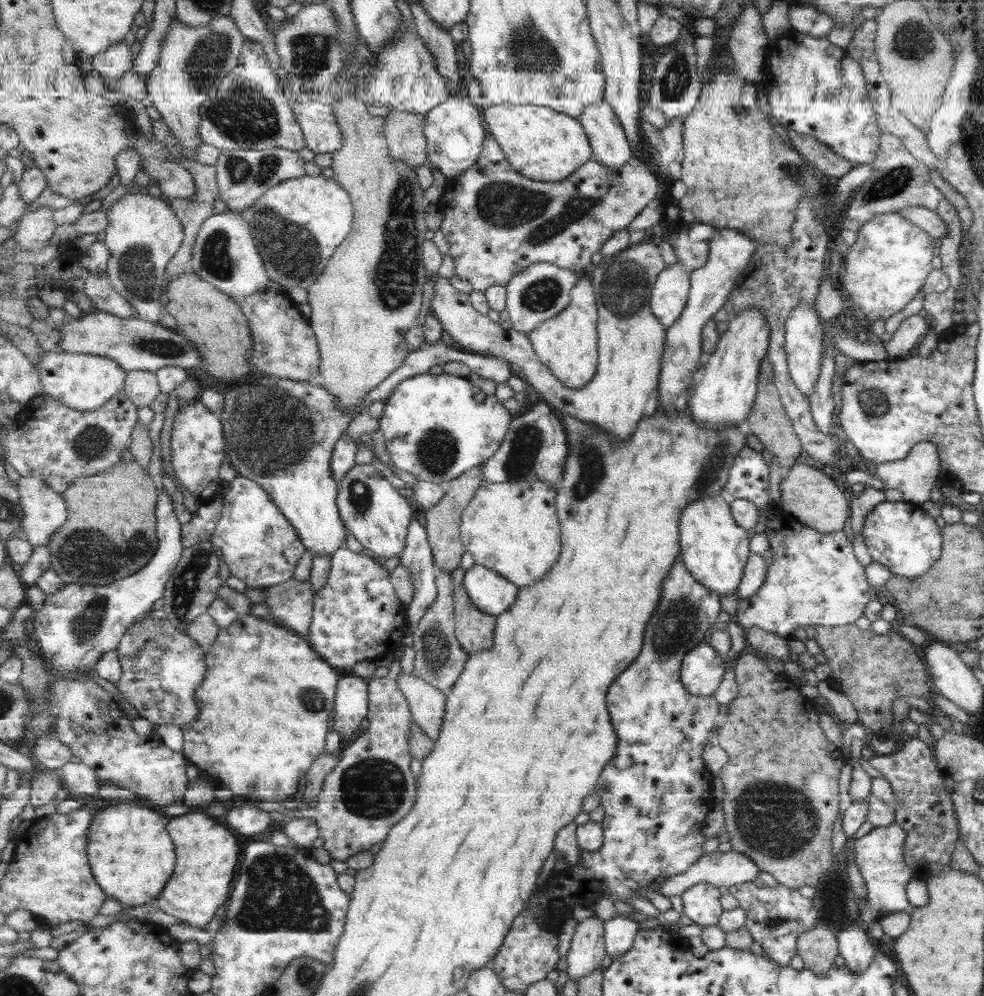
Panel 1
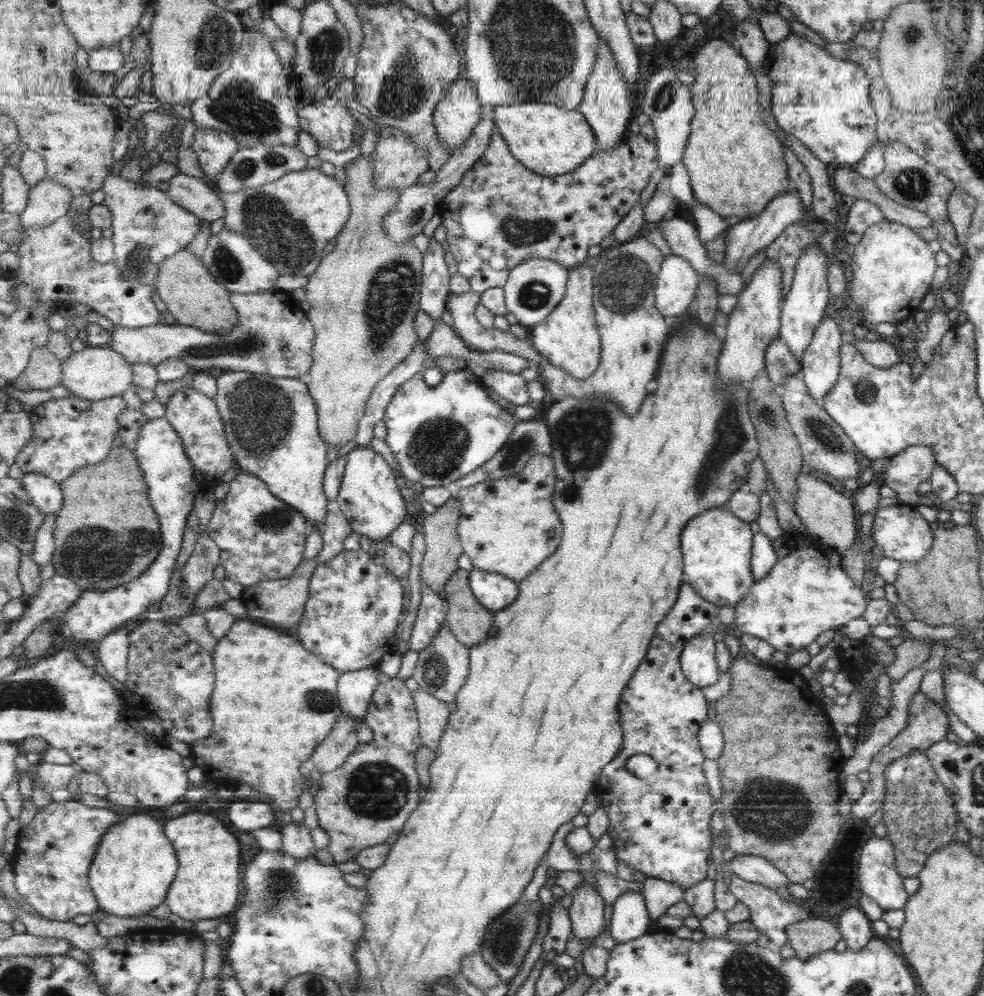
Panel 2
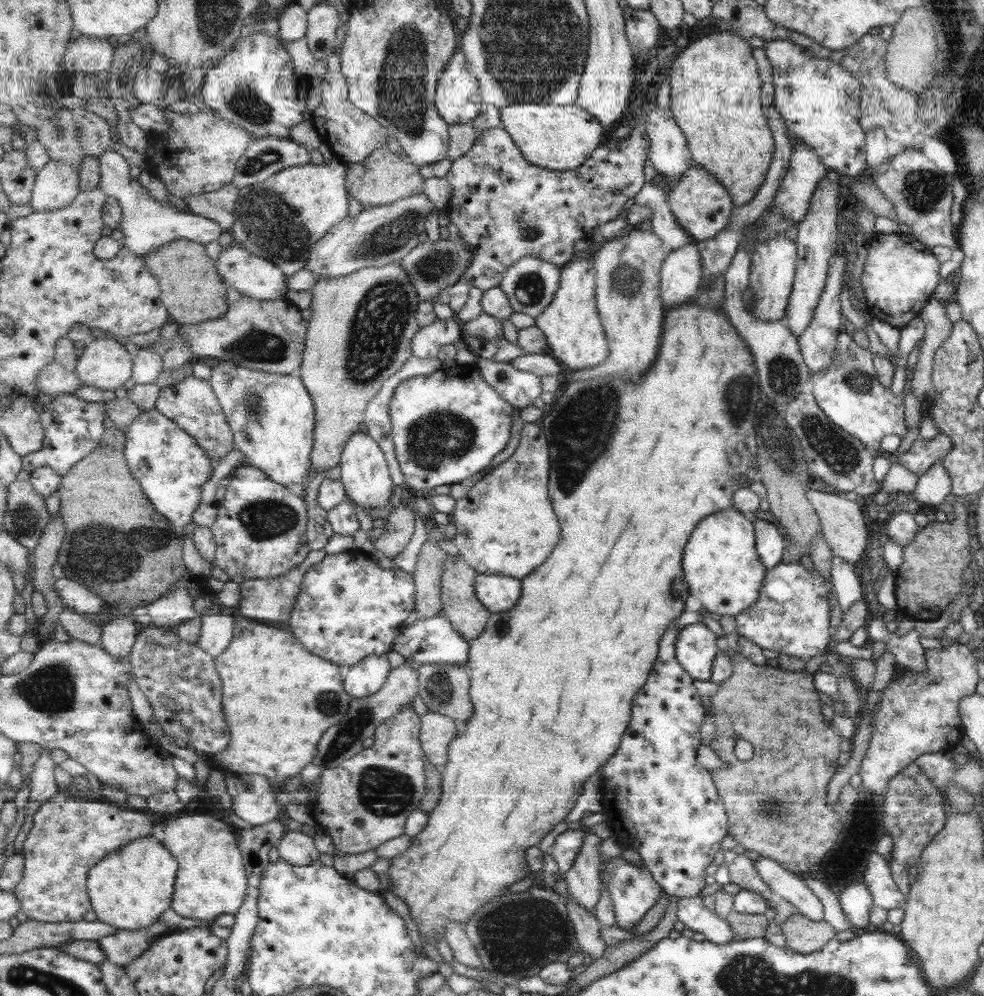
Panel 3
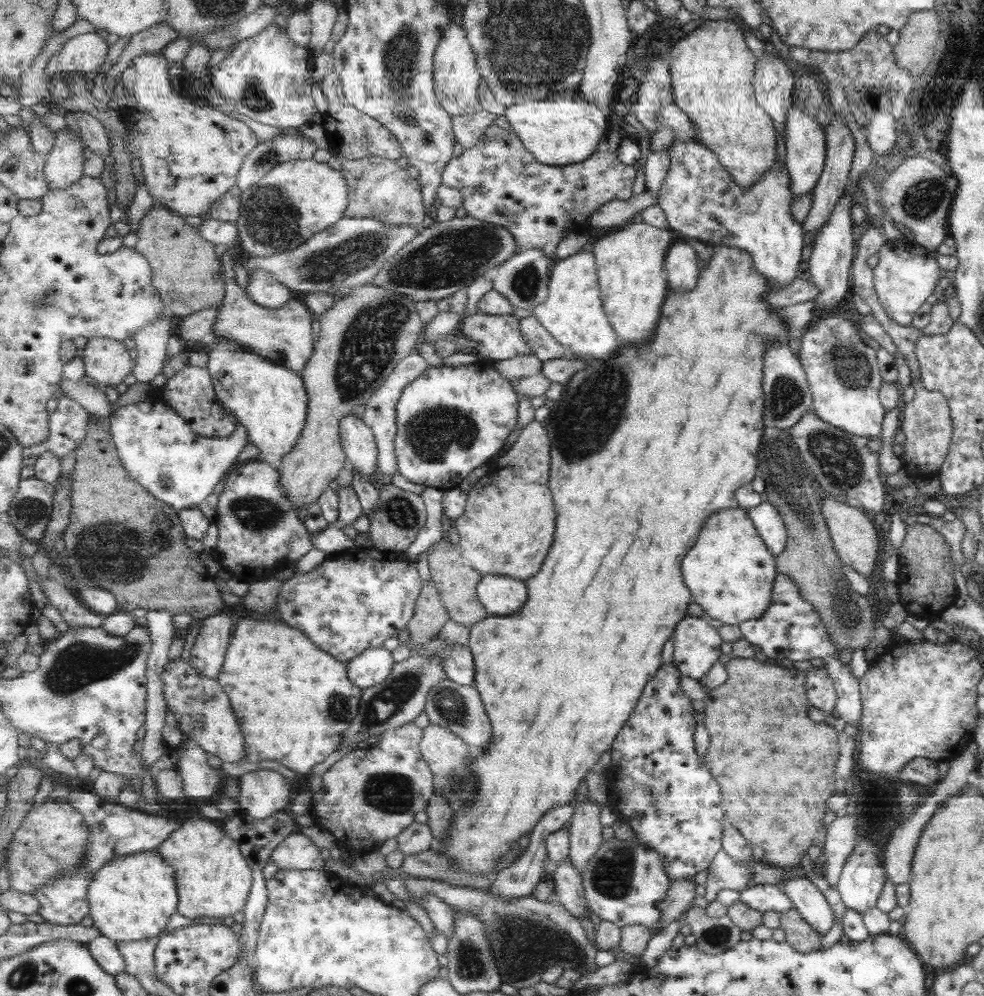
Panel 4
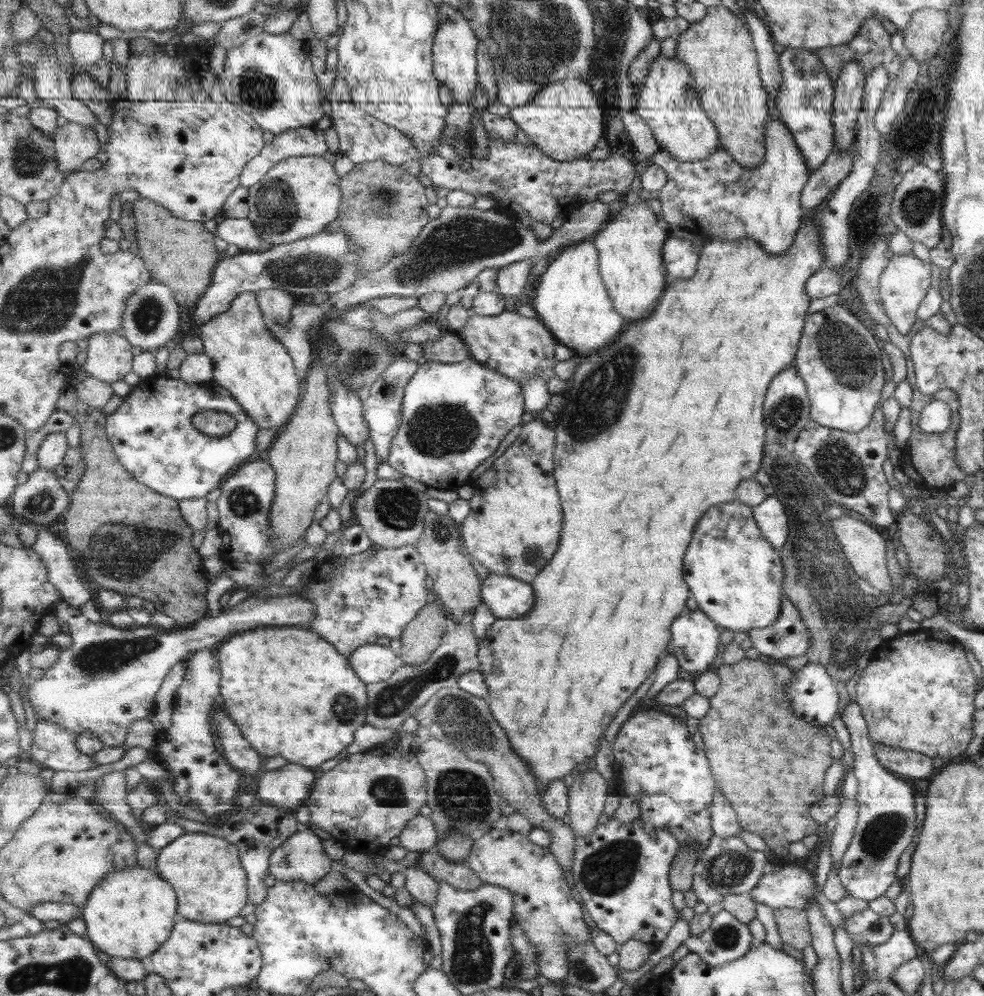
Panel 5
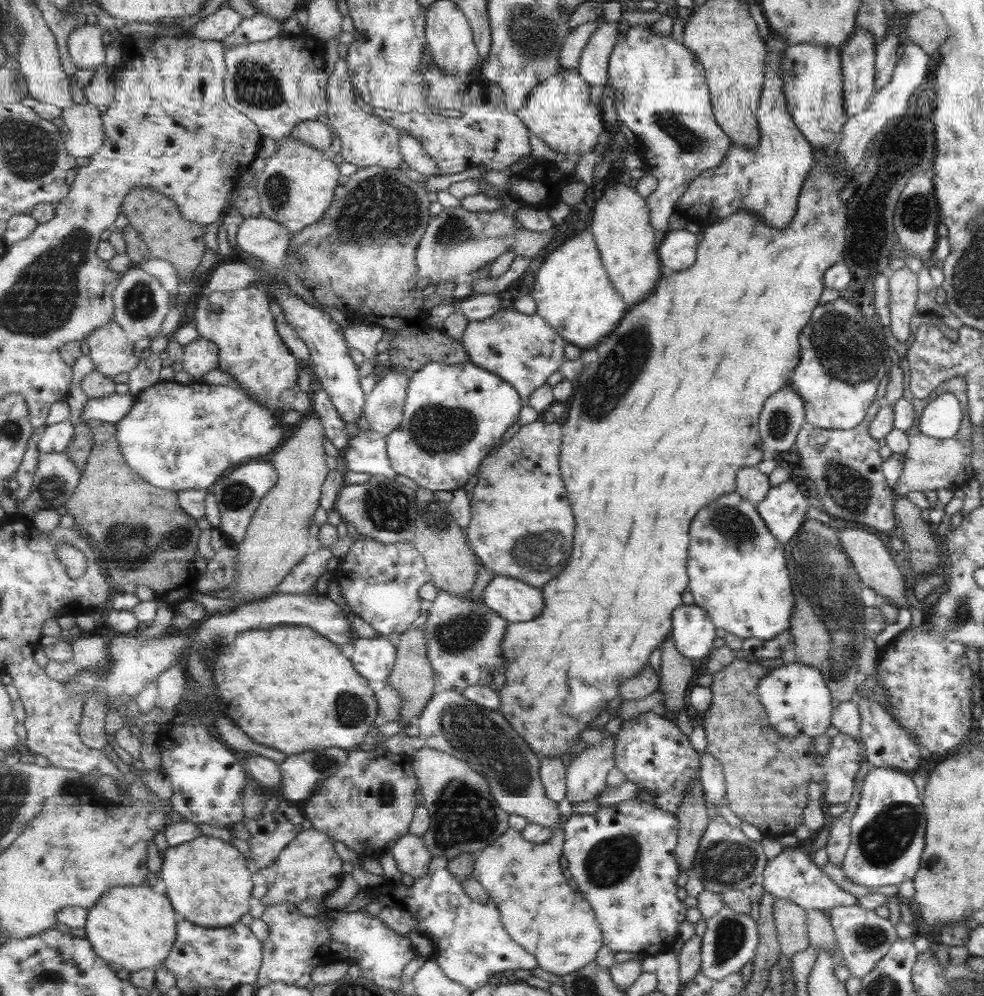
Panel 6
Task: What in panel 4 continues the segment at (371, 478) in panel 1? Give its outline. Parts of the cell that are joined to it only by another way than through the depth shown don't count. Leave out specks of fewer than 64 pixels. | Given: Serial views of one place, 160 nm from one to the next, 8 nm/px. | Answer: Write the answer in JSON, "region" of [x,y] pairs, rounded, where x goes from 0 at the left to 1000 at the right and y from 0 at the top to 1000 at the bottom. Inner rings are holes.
{"region":[[[358,416],[347,423],[346,433],[353,464],[358,467],[358,472],[368,474],[378,480],[378,484],[385,485],[387,482],[384,476],[386,454],[380,434],[368,420]]]}

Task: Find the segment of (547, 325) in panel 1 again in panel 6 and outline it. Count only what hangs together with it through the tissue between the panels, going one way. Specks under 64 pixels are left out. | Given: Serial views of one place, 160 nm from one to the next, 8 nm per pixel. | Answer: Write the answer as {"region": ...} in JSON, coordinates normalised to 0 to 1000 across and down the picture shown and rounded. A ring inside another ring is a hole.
{"region":[[[601,231],[585,234],[560,252],[549,265],[542,290],[546,313],[578,344],[591,350],[606,349],[633,321],[637,305],[623,288],[606,239]]]}

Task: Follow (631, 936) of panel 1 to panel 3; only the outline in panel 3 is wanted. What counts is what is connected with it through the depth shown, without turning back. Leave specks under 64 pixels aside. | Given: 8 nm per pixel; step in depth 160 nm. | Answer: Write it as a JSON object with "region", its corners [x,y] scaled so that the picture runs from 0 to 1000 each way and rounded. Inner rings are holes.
{"region":[[[632,860],[629,861],[616,861],[615,862],[615,877],[613,886],[617,889],[617,896],[620,897],[620,902],[622,904],[622,910],[624,914],[624,920],[626,928],[636,935],[641,935],[646,932],[651,925],[654,924],[657,918],[669,907],[675,892],[665,883],[664,877],[654,869],[654,865],[651,864],[653,872],[651,870],[643,870],[641,866]]]}

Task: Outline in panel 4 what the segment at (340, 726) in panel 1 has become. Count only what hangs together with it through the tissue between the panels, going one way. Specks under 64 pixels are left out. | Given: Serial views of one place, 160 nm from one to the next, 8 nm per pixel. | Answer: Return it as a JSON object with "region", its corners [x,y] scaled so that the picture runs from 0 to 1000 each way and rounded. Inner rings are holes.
{"region":[[[390,649],[370,653],[366,659],[353,666],[354,678],[367,693],[391,685],[398,676],[401,663]]]}

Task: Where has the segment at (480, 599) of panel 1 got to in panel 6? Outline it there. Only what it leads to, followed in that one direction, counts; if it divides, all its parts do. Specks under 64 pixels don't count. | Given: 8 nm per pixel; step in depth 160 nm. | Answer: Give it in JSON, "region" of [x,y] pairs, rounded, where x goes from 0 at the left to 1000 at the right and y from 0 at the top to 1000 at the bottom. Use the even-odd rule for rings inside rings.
{"region":[[[502,577],[489,599],[497,610],[521,626],[539,624],[546,620],[554,610],[552,596],[551,591],[529,581]]]}

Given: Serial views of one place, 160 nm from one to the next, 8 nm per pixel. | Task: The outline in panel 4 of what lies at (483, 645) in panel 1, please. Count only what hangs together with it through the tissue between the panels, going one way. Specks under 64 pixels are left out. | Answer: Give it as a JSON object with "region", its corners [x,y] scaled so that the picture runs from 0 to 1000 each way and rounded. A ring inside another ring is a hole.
{"region":[[[450,540],[437,550],[434,564],[438,580],[448,595],[451,607],[455,609],[456,619],[461,624],[471,627],[479,633],[485,626],[493,623],[498,618],[494,608],[486,599],[486,587],[492,577],[475,564],[465,548]]]}

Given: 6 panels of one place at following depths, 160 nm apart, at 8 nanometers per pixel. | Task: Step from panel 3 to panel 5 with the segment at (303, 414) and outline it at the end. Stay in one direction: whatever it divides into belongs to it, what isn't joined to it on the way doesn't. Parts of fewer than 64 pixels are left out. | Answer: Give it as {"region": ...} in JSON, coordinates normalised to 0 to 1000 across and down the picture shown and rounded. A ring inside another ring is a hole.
{"region":[[[246,293],[235,304],[233,311],[221,315],[202,329],[204,341],[207,343],[207,353],[220,363],[215,384],[233,392],[265,431],[286,430],[288,432],[297,422],[307,403],[305,388],[308,382],[298,367],[299,359],[294,355],[293,349],[288,347],[276,334],[274,322],[268,316],[261,301],[261,294]]]}

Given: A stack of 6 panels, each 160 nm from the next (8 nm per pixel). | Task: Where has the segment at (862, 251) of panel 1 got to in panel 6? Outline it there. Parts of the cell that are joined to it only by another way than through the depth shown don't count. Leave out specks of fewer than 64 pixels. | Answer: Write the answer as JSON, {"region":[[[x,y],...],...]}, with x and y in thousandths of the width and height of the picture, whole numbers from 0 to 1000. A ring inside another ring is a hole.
{"region":[[[919,267],[902,274],[901,278],[904,332],[914,343],[918,343],[924,337],[924,321],[931,315],[931,275]]]}

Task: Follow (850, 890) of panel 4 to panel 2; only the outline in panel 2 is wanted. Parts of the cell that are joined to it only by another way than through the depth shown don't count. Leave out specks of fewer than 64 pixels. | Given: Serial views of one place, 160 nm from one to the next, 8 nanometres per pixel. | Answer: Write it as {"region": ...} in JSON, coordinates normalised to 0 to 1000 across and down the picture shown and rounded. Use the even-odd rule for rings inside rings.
{"region":[[[864,910],[855,915],[850,933],[859,945],[860,954],[875,954],[888,941],[884,927],[872,910]]]}

